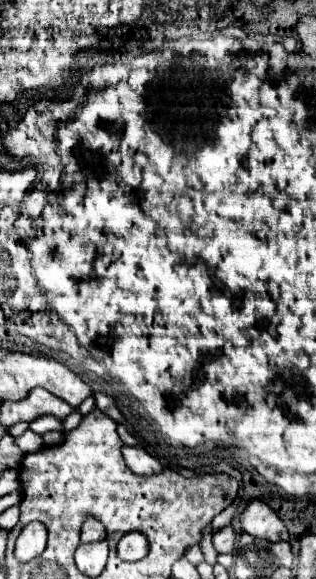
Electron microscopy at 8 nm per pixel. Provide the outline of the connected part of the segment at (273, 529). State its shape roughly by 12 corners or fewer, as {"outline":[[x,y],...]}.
{"outline":[[262,500],[240,512],[248,534],[270,542],[290,540],[284,522]]}

